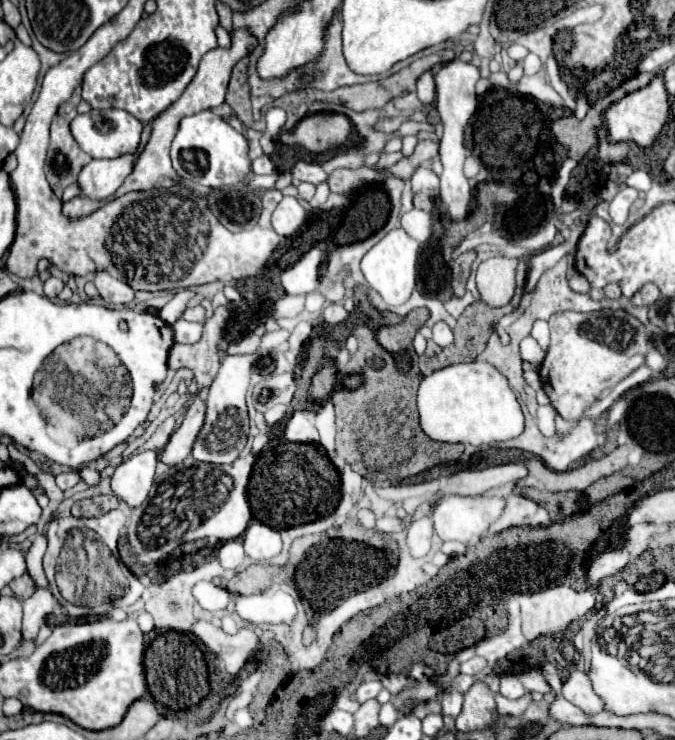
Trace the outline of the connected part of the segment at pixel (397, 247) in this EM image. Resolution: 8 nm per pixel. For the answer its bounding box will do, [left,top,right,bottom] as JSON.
[360,229,418,305]

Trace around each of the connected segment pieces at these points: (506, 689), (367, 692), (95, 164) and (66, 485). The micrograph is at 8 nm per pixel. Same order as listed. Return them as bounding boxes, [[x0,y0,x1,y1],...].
[[500,675,526,699],[356,681,382,703],[76,155,134,201],[55,471,80,491]]

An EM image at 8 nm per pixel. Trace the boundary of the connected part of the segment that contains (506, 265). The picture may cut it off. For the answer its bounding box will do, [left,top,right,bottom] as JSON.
[476,257,518,307]

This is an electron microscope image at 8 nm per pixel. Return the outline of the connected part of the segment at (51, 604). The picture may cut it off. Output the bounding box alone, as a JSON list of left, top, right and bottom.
[22,587,58,641]

